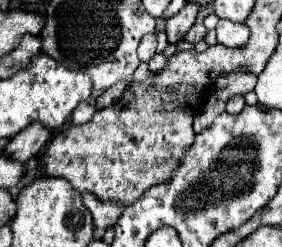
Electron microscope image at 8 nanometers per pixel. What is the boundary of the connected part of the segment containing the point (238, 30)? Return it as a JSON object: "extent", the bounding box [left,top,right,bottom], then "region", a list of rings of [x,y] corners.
{"extent":[221,24,249,46],"region":[[[235,24],[235,26],[227,26],[221,34],[221,44],[227,46],[239,46],[239,44],[247,44],[249,38],[249,28],[245,24]]]}

